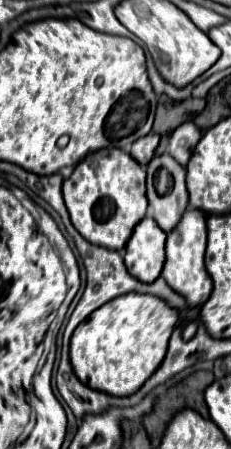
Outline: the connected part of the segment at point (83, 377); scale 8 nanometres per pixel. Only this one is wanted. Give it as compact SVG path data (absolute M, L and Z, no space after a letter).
M125 293L95 309L71 337L71 365L79 381L91 389L125 397L135 393L161 365L169 337L179 323L179 311L155 295Z

